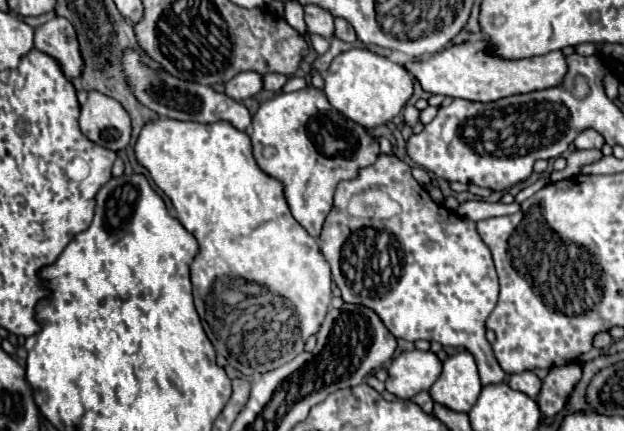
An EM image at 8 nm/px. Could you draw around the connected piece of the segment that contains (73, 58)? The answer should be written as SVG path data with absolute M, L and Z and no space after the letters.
M54 17L42 27L36 29L34 45L38 51L54 57L66 75L66 79L74 81L84 71L84 59L78 47L76 31L64 17Z

